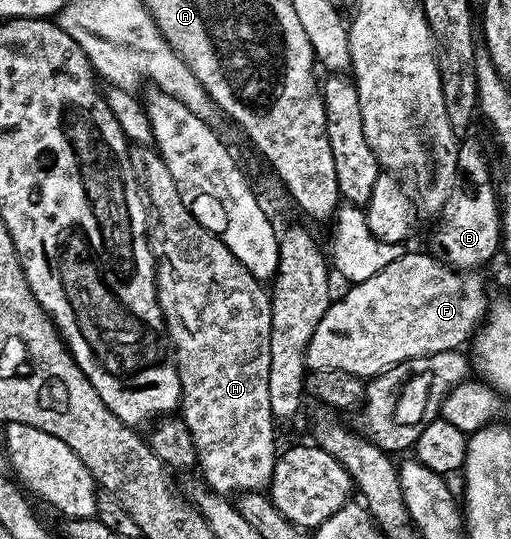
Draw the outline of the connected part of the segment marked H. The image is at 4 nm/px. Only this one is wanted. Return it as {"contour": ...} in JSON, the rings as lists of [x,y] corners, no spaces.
{"contour":[[[140,146],[135,149],[135,159],[140,159],[139,167],[142,169],[142,188],[146,193],[146,204],[154,217],[154,224],[160,227],[160,232],[164,235],[164,240],[153,239],[151,241],[152,254],[156,258],[156,293],[160,299],[160,309],[164,315],[164,327],[168,330],[168,337],[172,339],[172,347],[176,350],[176,369],[180,371],[180,395],[182,397],[182,419],[190,430],[194,438],[196,447],[196,459],[198,461],[199,471],[204,471],[202,477],[203,483],[207,485],[213,493],[219,494],[225,498],[231,497],[231,492],[243,494],[245,492],[259,492],[267,489],[272,482],[272,471],[276,465],[278,448],[276,449],[276,427],[277,421],[272,415],[270,406],[270,326],[272,325],[272,301],[265,285],[261,281],[255,280],[230,254],[230,250],[222,243],[219,236],[204,229],[194,217],[190,210],[183,205],[182,198],[174,184],[173,175],[166,168],[166,162],[161,158],[157,149],[152,146]]]}

